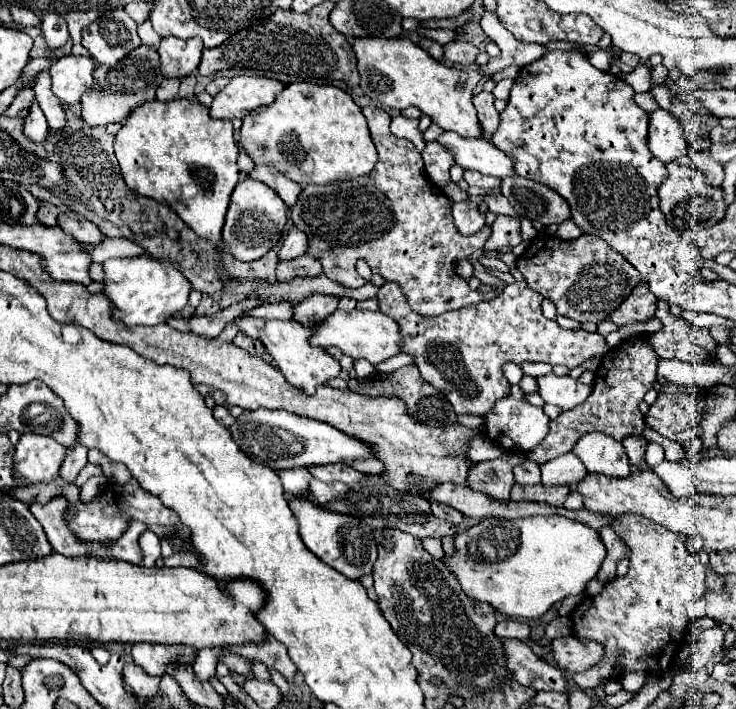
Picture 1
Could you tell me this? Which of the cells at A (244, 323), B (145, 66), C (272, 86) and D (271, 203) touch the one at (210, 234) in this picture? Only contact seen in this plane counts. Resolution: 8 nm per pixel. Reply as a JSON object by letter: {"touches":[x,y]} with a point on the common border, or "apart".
{"A":"apart","B":{"touches":[136,107]},"C":{"touches":[216,118]},"D":{"touches":[226,211]}}

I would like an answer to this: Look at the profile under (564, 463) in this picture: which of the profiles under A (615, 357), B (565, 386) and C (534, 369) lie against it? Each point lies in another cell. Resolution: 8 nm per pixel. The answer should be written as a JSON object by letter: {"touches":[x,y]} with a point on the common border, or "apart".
{"A":{"touches":[556,457]},"B":"apart","C":"apart"}

